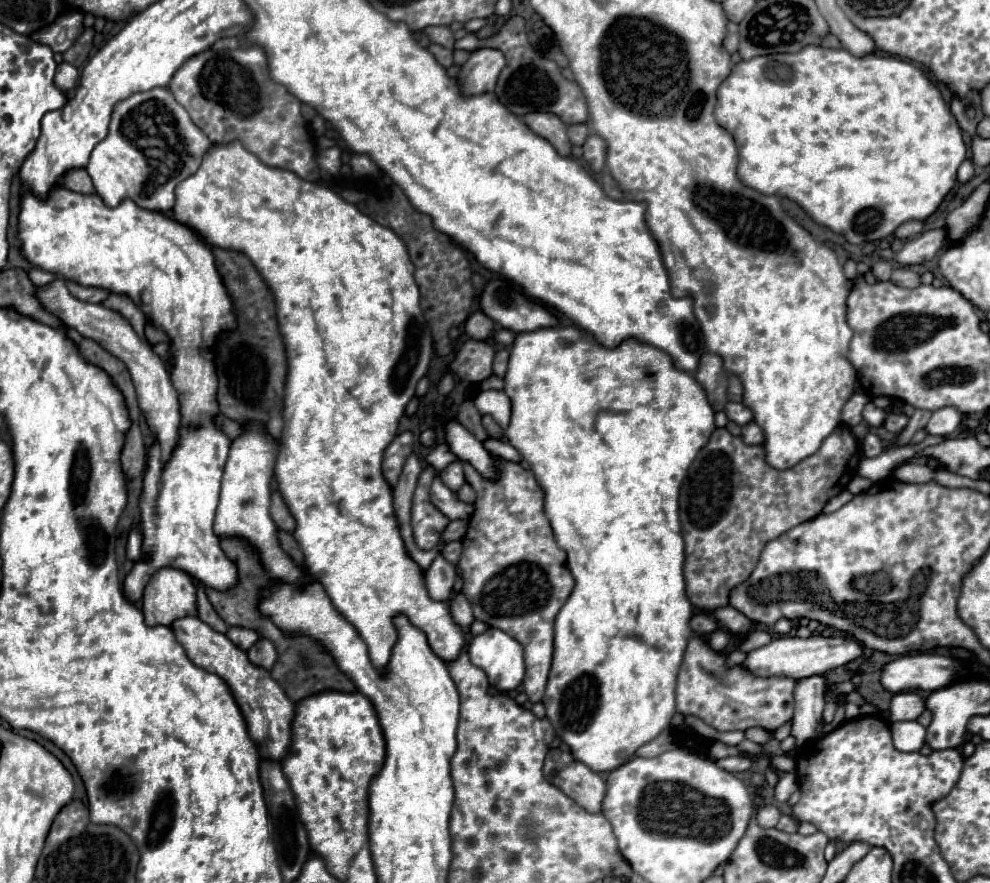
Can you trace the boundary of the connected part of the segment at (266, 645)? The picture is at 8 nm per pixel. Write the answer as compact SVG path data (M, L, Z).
M263 637L247 651L247 655L249 655L249 661L253 665L263 667L263 669L271 669L275 659L277 659L277 651L275 651L273 643L269 639L263 639Z

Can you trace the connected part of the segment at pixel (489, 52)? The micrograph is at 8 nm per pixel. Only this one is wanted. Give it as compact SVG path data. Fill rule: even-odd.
M479 47L471 53L469 61L461 67L459 83L465 95L479 95L495 89L497 77L505 67L507 59L499 49Z

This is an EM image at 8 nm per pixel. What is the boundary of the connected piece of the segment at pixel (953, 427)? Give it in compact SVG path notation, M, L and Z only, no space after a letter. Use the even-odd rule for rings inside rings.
M943 407L931 415L925 429L929 435L953 435L955 431L961 429L961 423L963 423L963 413L959 409Z

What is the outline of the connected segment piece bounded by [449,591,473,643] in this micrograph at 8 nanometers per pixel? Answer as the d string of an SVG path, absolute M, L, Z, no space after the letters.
M459 591L455 597L449 599L449 607L451 607L451 615L453 615L453 619L465 629L467 643L469 643L469 639L471 639L469 625L471 625L471 621L473 621L473 613L471 613L471 603L469 603L467 597L463 595L463 591Z

